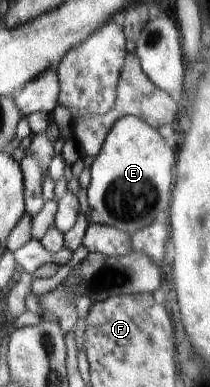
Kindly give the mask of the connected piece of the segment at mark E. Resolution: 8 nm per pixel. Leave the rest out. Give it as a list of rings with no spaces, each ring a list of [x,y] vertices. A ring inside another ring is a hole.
[[[126,115],[113,124],[90,172],[86,192],[91,223],[111,226],[132,236],[169,209],[175,183],[175,153],[157,133],[157,127],[137,116]]]

